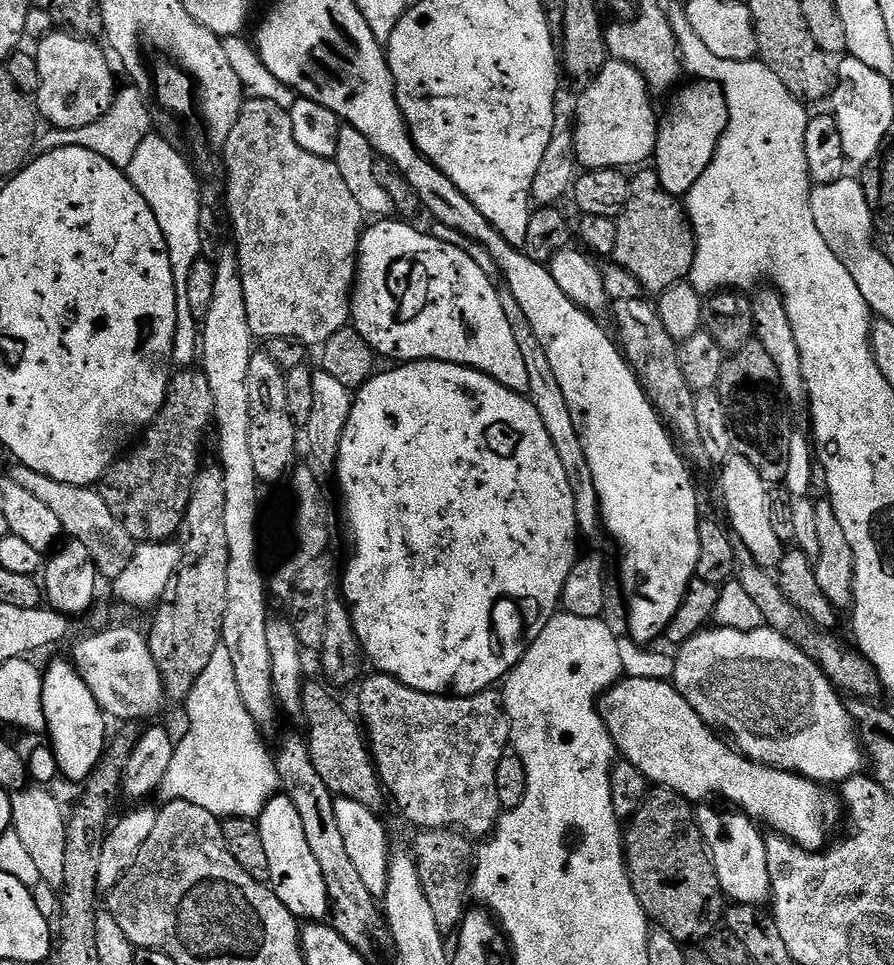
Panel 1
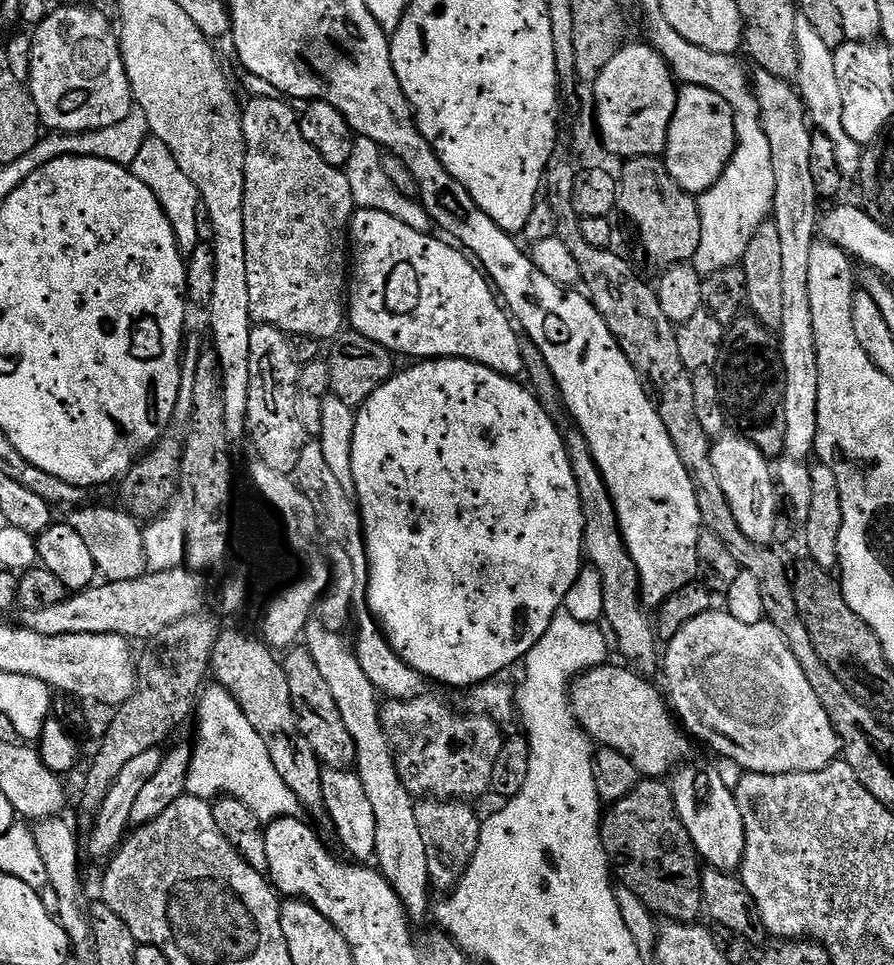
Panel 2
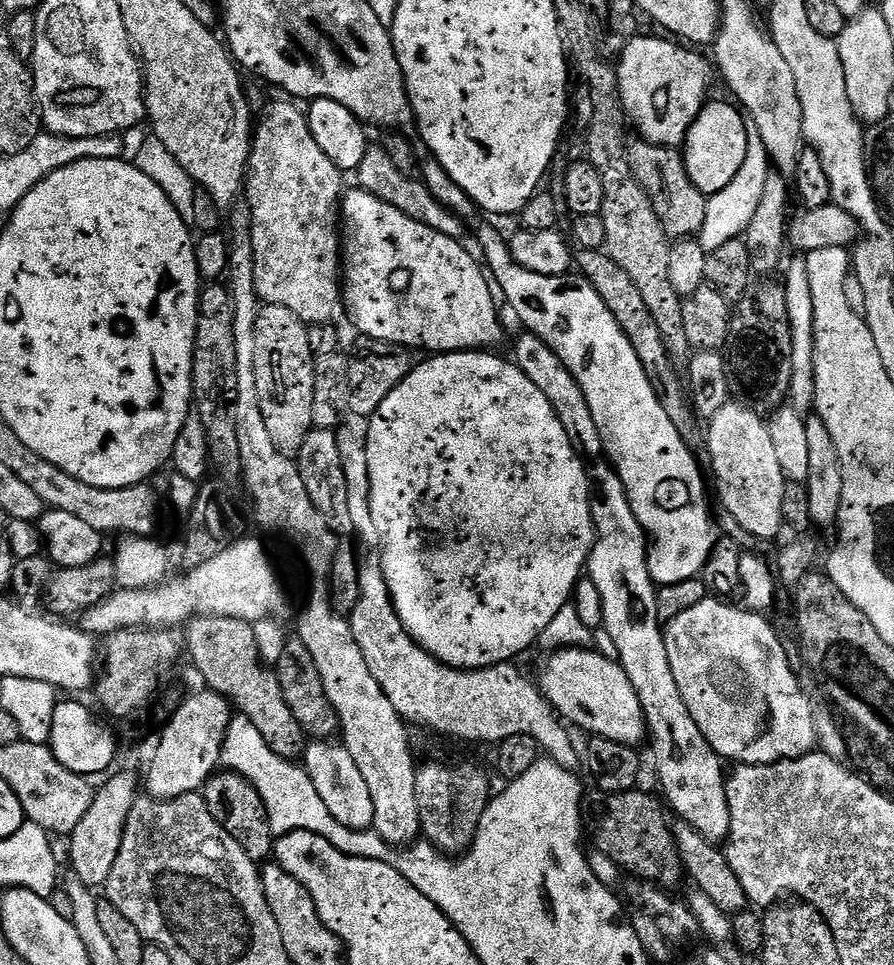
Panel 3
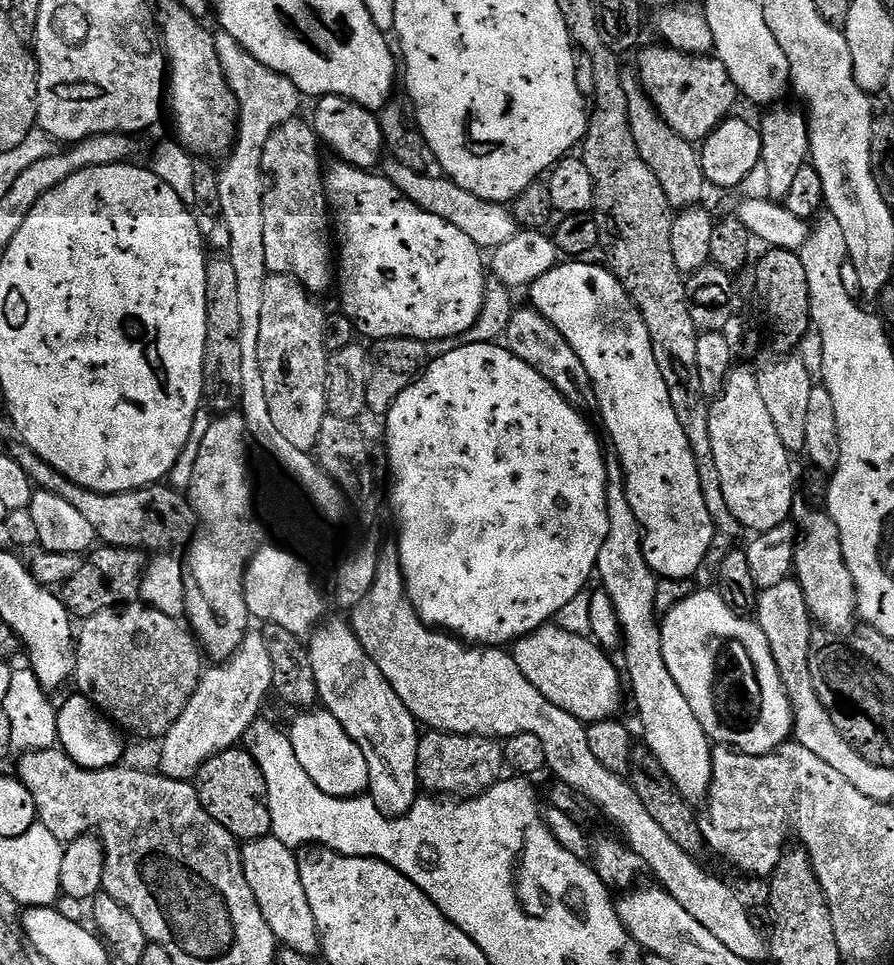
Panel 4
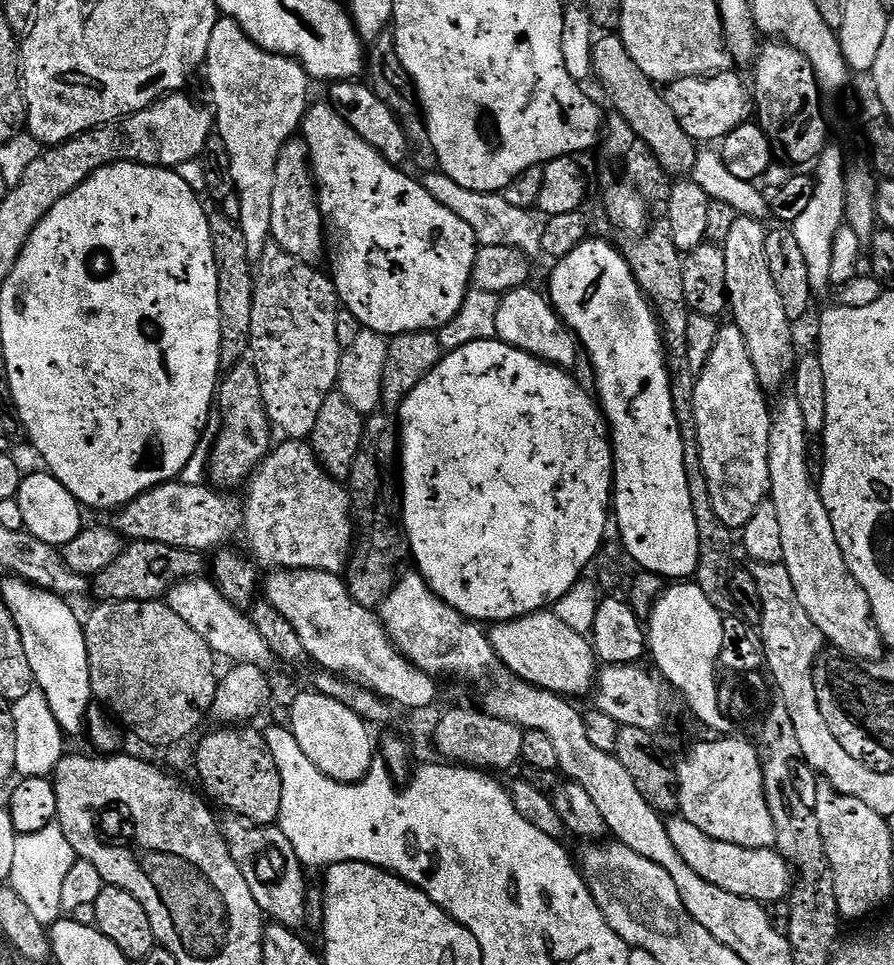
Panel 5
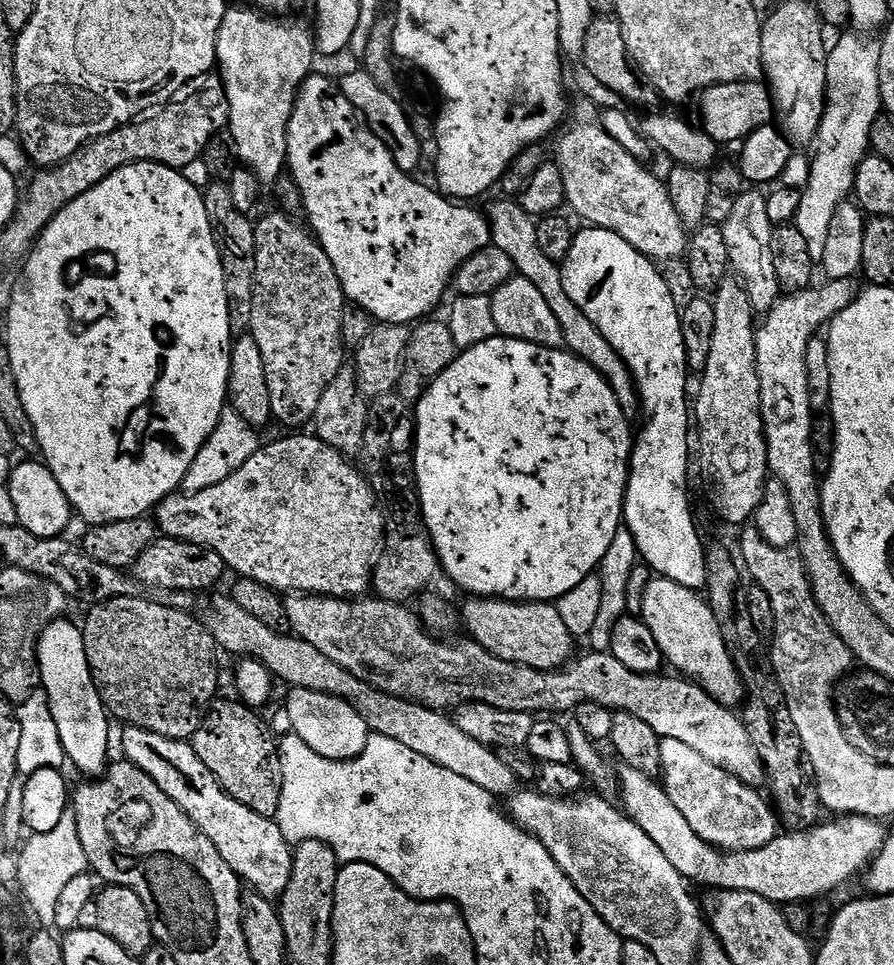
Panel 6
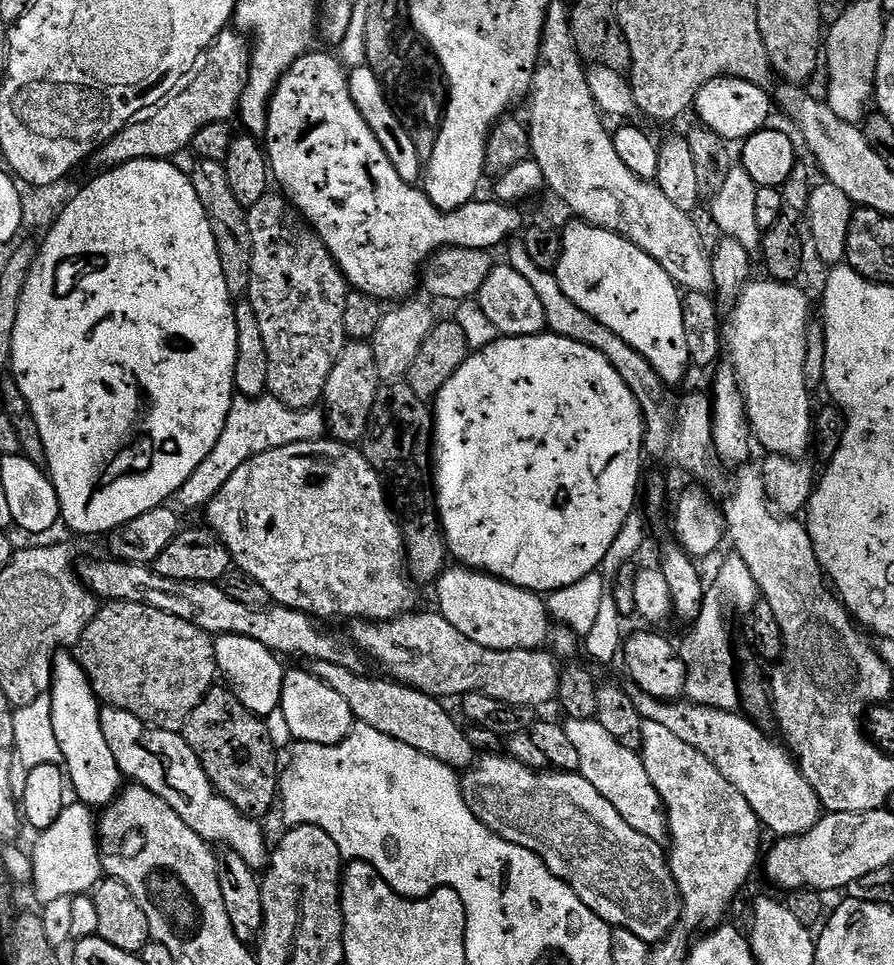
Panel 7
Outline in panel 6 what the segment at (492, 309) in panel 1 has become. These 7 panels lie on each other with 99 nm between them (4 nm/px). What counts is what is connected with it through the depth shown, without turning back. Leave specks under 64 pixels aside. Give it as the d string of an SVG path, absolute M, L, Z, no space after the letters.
M313 74L300 85L300 91L296 94L296 105L290 114L288 123L288 162L287 171L290 179L296 183L296 189L300 192L300 203L302 212L308 215L307 223L311 231L319 240L334 270L338 274L338 282L344 291L345 301L357 304L362 310L366 310L372 316L373 321L381 324L403 324L405 326L415 325L425 318L431 317L432 312L440 304L444 291L453 283L456 269L469 260L473 254L480 252L483 248L492 244L492 231L483 211L475 212L472 206L464 202L453 202L449 197L441 194L435 187L427 188L419 184L409 173L403 172L394 162L390 150L372 133L368 125L360 119L356 107L349 102L346 94L342 94L339 83L328 76Z

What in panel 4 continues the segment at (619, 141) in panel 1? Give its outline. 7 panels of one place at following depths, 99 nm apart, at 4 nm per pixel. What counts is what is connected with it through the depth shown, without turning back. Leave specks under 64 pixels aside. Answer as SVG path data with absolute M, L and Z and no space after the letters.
M676 48L639 49L640 57L634 65L640 77L640 86L652 100L658 114L682 138L702 142L722 121L729 119L738 93L726 66L712 54L689 54Z

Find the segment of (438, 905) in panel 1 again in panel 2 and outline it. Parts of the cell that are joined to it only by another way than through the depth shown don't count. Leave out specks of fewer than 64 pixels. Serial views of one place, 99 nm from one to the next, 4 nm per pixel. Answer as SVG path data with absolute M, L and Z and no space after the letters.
M424 798L416 805L418 831L426 842L426 866L431 887L440 894L451 893L466 874L480 841L481 817L476 817L473 805L458 800Z

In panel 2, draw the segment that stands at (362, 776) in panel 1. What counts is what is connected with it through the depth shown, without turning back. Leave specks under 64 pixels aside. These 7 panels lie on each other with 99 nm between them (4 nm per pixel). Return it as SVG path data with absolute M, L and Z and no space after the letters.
M293 646L283 653L282 663L286 670L286 682L290 682L290 698L294 702L294 714L298 718L298 730L306 734L310 750L320 759L324 768L348 768L356 763L356 743L342 722L342 710L334 702L334 693L326 678L318 670L307 647Z

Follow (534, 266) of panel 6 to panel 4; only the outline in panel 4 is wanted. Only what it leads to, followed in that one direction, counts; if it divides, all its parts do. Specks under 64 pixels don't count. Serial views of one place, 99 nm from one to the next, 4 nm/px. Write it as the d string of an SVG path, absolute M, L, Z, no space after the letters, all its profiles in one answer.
M391 158L383 161L382 174L401 194L410 198L414 206L426 210L426 214L436 214L438 218L450 222L450 226L458 226L458 230L469 236L481 250L502 246L504 240L514 238L518 231L516 219L505 205L478 198L470 194L470 190L462 190L462 186L458 186L445 175L438 178L423 176L410 170L410 166L402 166L402 162Z

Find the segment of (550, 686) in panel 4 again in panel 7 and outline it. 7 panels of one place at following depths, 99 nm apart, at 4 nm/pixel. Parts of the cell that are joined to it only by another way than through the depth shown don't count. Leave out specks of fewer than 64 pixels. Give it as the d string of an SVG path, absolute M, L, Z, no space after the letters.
M463 566L452 567L442 573L434 585L434 591L440 603L440 615L450 622L450 626L454 626L454 630L466 634L470 642L478 642L478 646L486 646L490 650L543 649L549 643L548 605L537 593L507 584L486 572Z

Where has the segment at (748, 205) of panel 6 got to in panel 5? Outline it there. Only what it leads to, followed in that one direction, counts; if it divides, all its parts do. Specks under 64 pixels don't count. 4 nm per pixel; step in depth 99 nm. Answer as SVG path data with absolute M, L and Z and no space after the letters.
M740 216L722 247L726 258L726 290L731 319L738 330L742 330L742 338L746 338L746 350L750 350L750 362L754 362L761 388L772 394L791 377L798 352L792 349L793 321L788 319L786 306L782 306L782 296L778 294L778 286L774 286L774 278L770 274L766 254L768 232L764 226L759 220Z

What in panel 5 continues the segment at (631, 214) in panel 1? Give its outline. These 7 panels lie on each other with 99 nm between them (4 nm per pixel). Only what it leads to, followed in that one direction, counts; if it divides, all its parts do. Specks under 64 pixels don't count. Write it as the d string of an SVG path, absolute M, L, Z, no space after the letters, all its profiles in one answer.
M600 34L595 37L592 46L592 76L604 87L606 95L612 99L615 115L630 122L630 130L650 146L658 162L669 174L684 174L689 171L694 159L694 141L678 122L674 110L670 110L667 95L658 87L656 81L642 74L642 69L630 58L630 50L620 41L619 35Z

